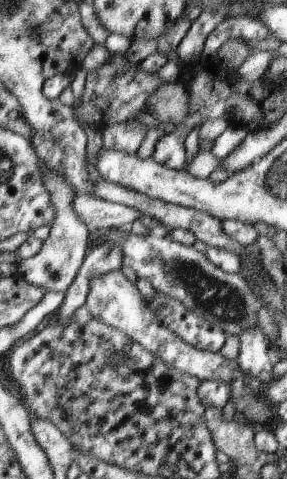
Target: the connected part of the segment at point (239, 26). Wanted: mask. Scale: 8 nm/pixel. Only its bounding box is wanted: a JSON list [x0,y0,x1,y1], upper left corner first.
[200,17,270,59]

